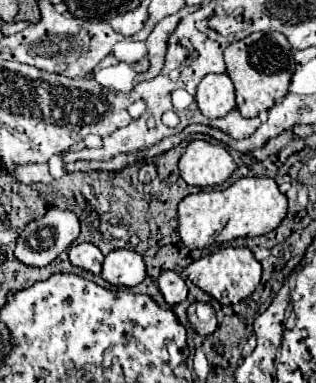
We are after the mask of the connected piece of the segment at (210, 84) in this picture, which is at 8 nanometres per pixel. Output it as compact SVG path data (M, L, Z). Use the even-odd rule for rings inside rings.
M226 73L206 75L196 89L198 109L206 117L224 117L228 111L236 107L234 101L234 85Z

